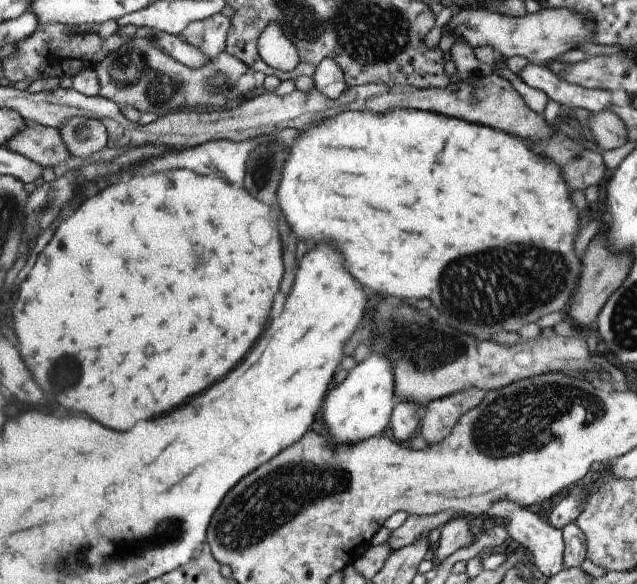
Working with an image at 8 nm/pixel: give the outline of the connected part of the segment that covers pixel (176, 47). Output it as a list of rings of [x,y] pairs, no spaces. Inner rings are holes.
[[[156,31],[154,35],[158,35],[154,41],[156,41],[156,45],[158,45],[160,49],[164,49],[164,51],[166,51],[168,55],[172,55],[176,61],[180,61],[180,63],[184,63],[184,65],[188,65],[188,67],[192,67],[192,69],[206,67],[206,63],[210,61],[210,57],[208,57],[202,49],[186,43],[186,41],[184,41],[182,37],[178,37],[178,35],[160,33],[160,31]]]

